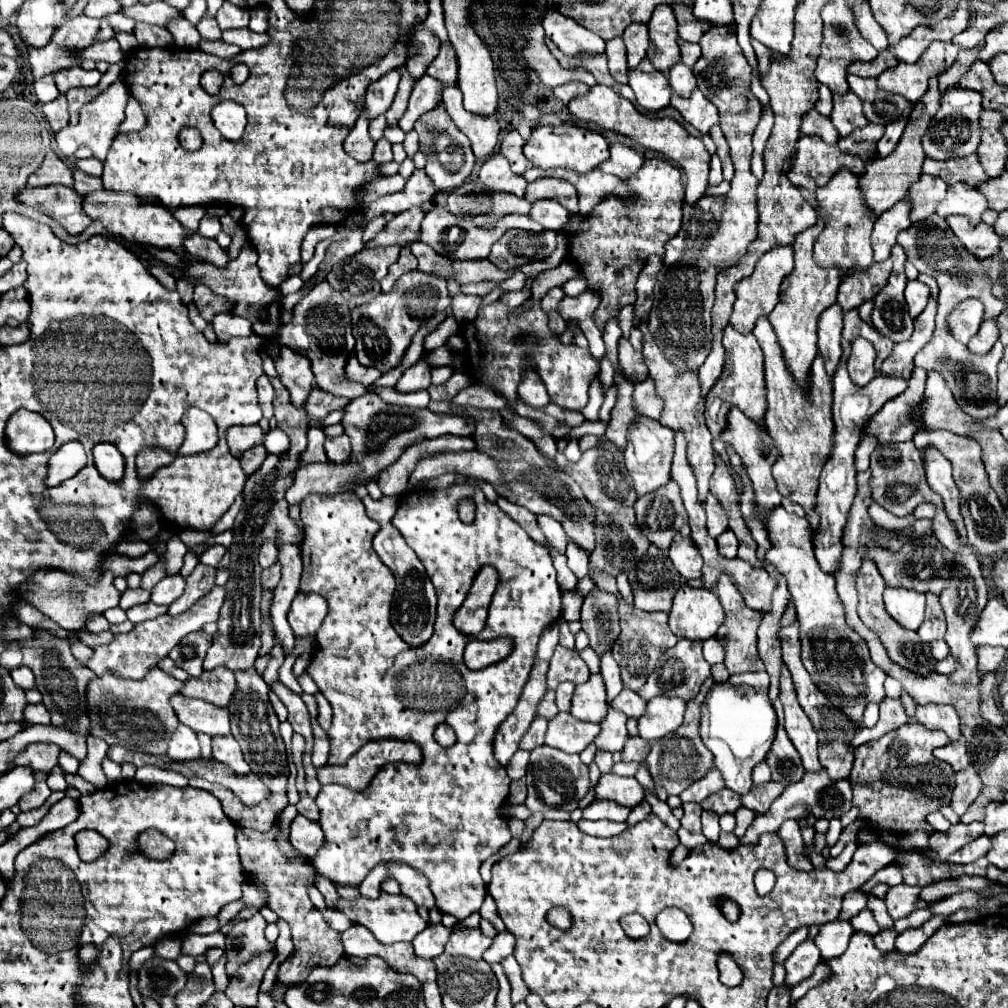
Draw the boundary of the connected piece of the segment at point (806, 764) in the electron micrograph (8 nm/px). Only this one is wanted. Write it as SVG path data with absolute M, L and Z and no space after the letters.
M783 668L783 672L781 672L781 694L779 694L779 698L781 698L783 708L785 708L787 736L795 744L795 748L801 756L803 768L807 772L823 770L823 766L817 758L817 744L819 744L817 732L815 732L809 716L803 712L803 708L797 702L795 688L793 688L793 682L791 682L791 674L789 674L787 668Z

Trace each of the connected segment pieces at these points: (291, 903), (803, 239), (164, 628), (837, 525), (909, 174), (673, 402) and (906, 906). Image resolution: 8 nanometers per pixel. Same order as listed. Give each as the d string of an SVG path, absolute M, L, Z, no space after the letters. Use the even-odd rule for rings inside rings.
M279 818L275 820L275 824L269 832L257 832L253 828L239 826L237 844L239 844L243 872L249 874L249 878L255 886L259 886L263 892L267 892L267 906L291 926L291 936L296 952L293 951L291 958L287 958L287 962L283 962L283 966L279 966L279 972L277 972L279 982L285 984L287 988L291 988L291 986L297 986L299 982L303 982L303 978L307 978L307 974L315 966L333 966L337 962L337 952L339 952L339 958L343 956L343 942L341 942L341 934L337 930L333 930L331 926L327 926L321 912L309 900L307 890L309 890L309 886L315 884L315 874L317 874L313 862L299 854L297 854L297 858L287 860L279 848L279 840L277 840L279 834L281 834ZM298 948L301 952L305 952L303 958L299 958Z
M818 211L817 218L815 226L796 236L793 244L795 268L787 278L783 278L781 292L779 292L779 304L769 314L769 322L775 328L779 344L783 348L787 368L791 370L793 378L799 384L807 382L811 362L817 354L817 318L827 306L835 304L837 286L839 286L839 280L841 280L841 276L835 268L815 268L813 248L824 225L824 220Z
M215 586L207 596L203 596L199 602L195 602L195 606L191 606L191 610L187 614L181 614L177 618L171 618L171 616L163 614L155 620L139 622L129 634L117 634L111 644L97 646L93 658L87 666L91 666L91 670L97 676L103 676L105 672L111 672L115 676L131 678L131 680L143 678L147 674L147 670L155 668L171 652L171 648L175 648L187 634L199 630L207 622L217 622L219 620L219 610L223 606L225 594L227 592L225 592L223 586Z
M845 352L839 360L839 366L833 374L833 418L835 418L835 446L831 452L831 458L827 460L827 464L823 466L823 474L819 478L819 490L815 496L815 512L819 514L819 530L813 530L813 548L815 548L815 558L819 562L819 566L833 574L833 570L839 564L839 556L843 550L841 544L841 534L843 534L843 526L847 522L847 514L849 508L853 504L853 496L857 490L855 484L855 468L853 468L853 454L855 448L859 444L859 436L863 426L867 424L867 420L887 402L893 400L895 396L899 396L905 388L907 382L903 378L887 378L885 374L875 376L873 382L869 382L867 386L857 386L851 382L847 368L845 368Z
M931 78L931 86L927 90L927 94L917 102L913 104L913 110L911 110L911 116L907 120L907 126L905 126L905 132L897 144L897 148L887 156L887 158L879 158L879 160L871 160L865 164L865 174L861 176L861 188L865 192L865 204L875 212L875 214L881 214L885 210L889 210L895 202L907 198L907 190L911 186L911 182L915 182L915 178L919 178L921 174L921 166L923 166L923 160L927 158L923 154L923 146L921 146L921 138L923 134L927 132L927 126L931 122L931 118L935 116L935 112L939 110L939 102L941 102L941 96L943 92L939 90L939 80L937 78Z
M641 322L639 324L639 330L643 334L643 356L645 356L645 364L649 368L649 376L655 380L657 384L657 394L665 400L665 408L663 408L663 414L659 418L661 424L673 428L673 430L683 430L685 432L685 438L687 438L687 450L689 450L689 456L693 460L695 456L695 464L693 466L693 472L695 472L695 478L697 478L697 488L699 488L699 498L701 502L707 498L709 494L709 482L711 482L711 476L713 476L713 470L715 470L715 452L711 448L711 442L713 442L713 436L711 432L707 430L707 424L705 424L705 418L703 418L703 412L705 412L705 396L701 394L701 386L699 386L699 378L697 378L697 370L685 370L683 374L679 372L677 364L673 360L667 360L661 346L657 344L655 336L651 334L647 322ZM713 456L713 466L707 464L707 458Z
M899 884L899 886L889 888L885 902L893 920L909 916L915 910L917 900L919 900L919 890L921 886L909 886L909 884Z

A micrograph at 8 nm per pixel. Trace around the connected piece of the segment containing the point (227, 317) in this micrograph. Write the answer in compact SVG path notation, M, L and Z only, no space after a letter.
M217 314L211 324L219 342L227 342L229 338L235 338L235 336L249 336L253 332L249 320L233 314Z

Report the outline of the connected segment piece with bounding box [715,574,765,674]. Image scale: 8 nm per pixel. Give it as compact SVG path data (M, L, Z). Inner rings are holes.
M721 574L719 576L719 582L717 582L717 588L715 588L719 600L721 600L721 606L725 610L725 622L721 624L719 632L717 632L717 638L723 642L725 646L725 666L729 670L729 674L739 674L739 672L755 672L755 670L765 670L763 666L763 660L759 658L757 654L757 628L761 624L761 618L763 614L757 612L757 610L751 610L741 592L737 590L737 586L731 582L731 578L727 574Z

